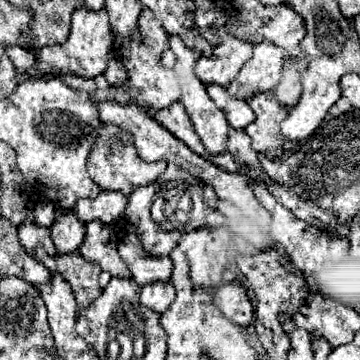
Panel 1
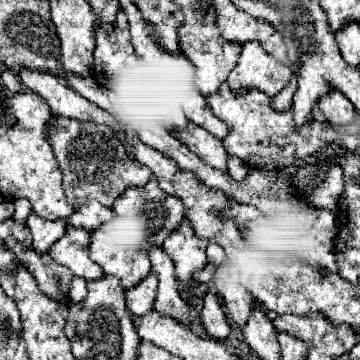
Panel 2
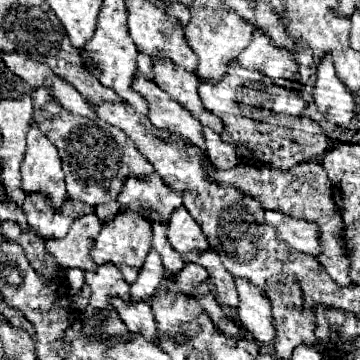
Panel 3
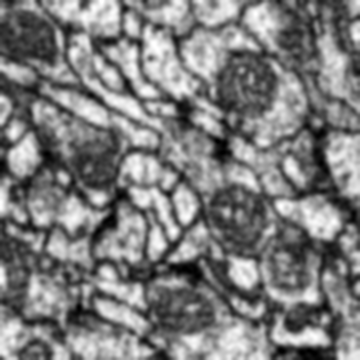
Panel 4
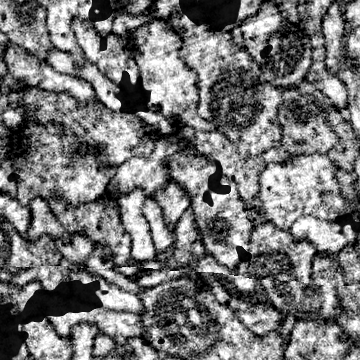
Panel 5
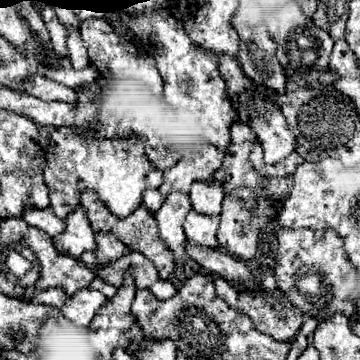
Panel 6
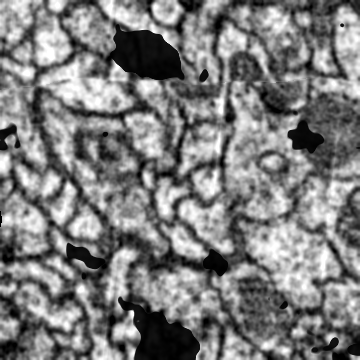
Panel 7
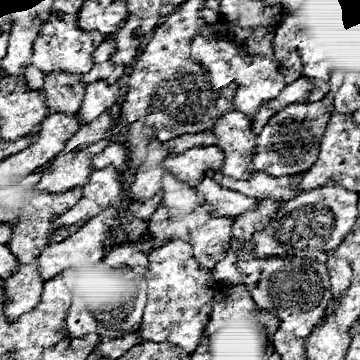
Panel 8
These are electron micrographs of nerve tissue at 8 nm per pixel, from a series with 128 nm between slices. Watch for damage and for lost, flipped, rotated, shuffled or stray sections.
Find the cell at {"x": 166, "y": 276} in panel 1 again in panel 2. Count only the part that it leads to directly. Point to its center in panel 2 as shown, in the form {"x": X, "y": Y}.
{"x": 110, "y": 251}

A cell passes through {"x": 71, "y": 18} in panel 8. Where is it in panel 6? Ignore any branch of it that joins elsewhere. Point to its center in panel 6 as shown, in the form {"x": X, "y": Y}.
{"x": 25, "y": 262}

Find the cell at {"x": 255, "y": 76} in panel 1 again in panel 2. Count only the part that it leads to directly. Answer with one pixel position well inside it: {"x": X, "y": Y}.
{"x": 256, "y": 68}

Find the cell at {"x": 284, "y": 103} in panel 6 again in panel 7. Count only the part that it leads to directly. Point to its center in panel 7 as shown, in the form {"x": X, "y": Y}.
{"x": 332, "y": 134}

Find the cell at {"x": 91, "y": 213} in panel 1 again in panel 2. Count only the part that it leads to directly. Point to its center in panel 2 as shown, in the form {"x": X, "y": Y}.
{"x": 90, "y": 216}

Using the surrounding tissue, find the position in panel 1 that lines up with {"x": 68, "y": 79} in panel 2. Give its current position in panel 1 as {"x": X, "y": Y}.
{"x": 88, "y": 64}

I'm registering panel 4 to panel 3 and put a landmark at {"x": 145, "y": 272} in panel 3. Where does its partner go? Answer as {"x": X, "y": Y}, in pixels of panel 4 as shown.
{"x": 148, "y": 258}

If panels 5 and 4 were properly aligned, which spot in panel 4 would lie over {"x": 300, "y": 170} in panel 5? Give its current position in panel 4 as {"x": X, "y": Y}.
{"x": 312, "y": 150}

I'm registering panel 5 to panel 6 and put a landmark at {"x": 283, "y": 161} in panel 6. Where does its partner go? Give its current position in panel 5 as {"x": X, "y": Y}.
{"x": 254, "y": 151}

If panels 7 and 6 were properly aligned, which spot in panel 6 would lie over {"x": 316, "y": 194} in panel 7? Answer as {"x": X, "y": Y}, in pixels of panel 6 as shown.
{"x": 319, "y": 184}

